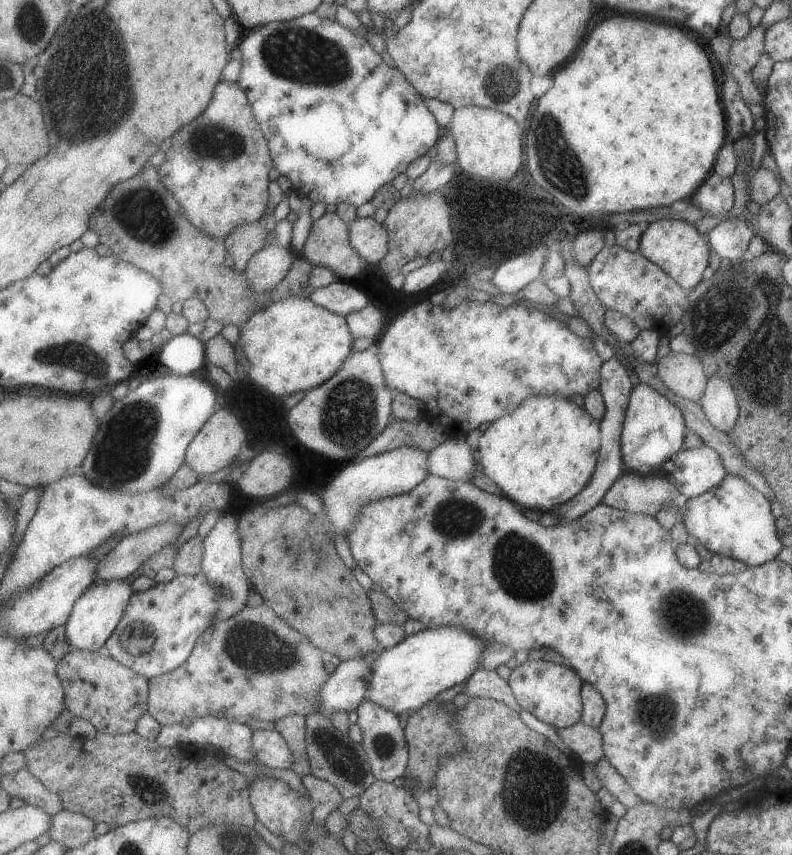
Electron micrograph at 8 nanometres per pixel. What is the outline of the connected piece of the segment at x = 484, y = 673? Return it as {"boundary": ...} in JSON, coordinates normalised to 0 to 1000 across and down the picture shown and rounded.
{"boundary":[[[604,781],[592,793],[585,811],[592,815],[610,815],[636,821],[654,834],[659,829],[645,799],[638,795],[625,782]]]}

